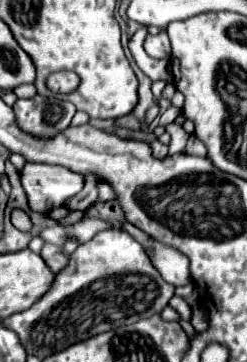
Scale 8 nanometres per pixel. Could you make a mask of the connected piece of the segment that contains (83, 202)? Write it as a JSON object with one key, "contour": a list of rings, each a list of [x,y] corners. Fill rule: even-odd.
{"contour":[[[87,175],[87,177],[85,177],[85,187],[83,187],[83,191],[77,193],[75,197],[66,200],[64,206],[70,212],[74,212],[75,209],[89,209],[93,203],[99,201],[99,199],[97,199],[97,187],[95,187],[95,183],[97,183],[97,177]]]}

